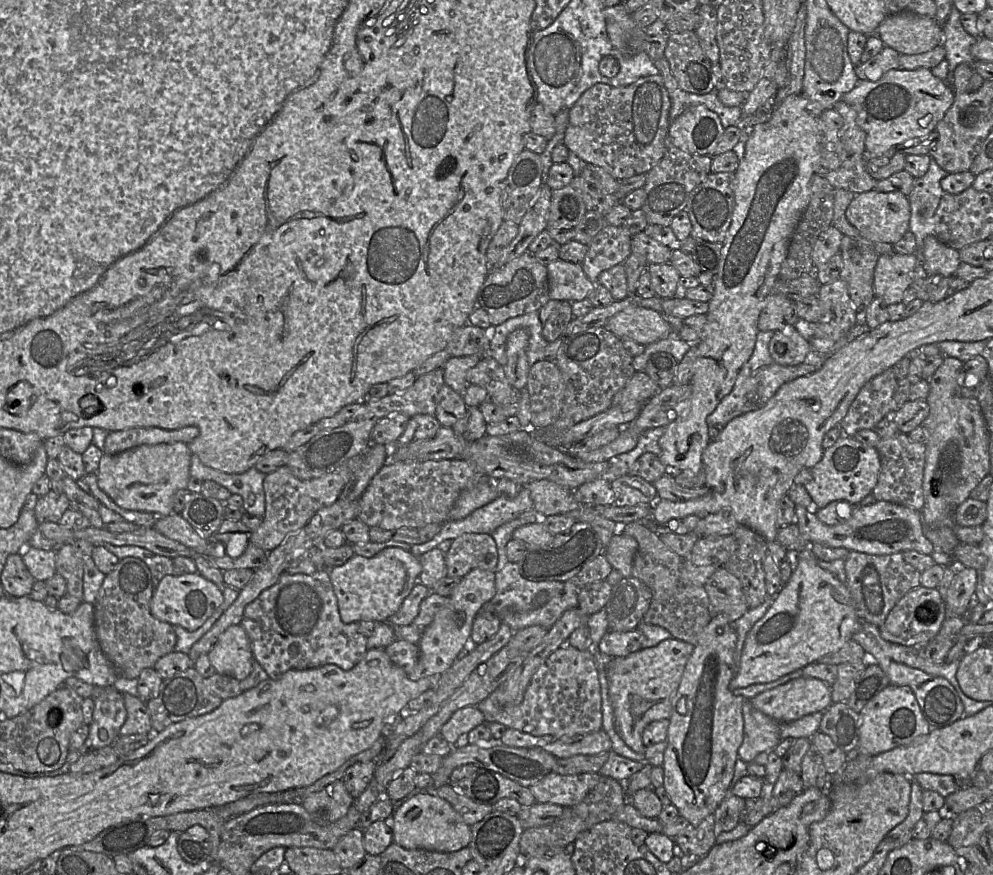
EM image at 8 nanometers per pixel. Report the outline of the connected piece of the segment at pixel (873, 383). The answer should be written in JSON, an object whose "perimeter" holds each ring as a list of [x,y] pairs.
{"perimeter":[[[892,367],[867,382],[839,425],[843,435],[853,437],[860,430],[874,429],[883,418],[891,416],[897,386]]]}

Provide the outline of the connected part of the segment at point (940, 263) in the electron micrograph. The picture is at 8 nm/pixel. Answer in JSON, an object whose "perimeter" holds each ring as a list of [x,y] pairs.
{"perimeter":[[[933,235],[924,239],[922,265],[928,275],[954,276],[960,263],[958,250],[942,243]]]}

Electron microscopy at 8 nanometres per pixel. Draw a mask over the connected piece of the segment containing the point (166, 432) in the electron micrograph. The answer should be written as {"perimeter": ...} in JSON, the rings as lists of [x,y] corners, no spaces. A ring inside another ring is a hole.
{"perimeter":[[[185,426],[179,429],[160,427],[135,427],[108,433],[103,452],[118,454],[141,445],[157,445],[159,443],[190,443],[199,435],[196,426]]]}

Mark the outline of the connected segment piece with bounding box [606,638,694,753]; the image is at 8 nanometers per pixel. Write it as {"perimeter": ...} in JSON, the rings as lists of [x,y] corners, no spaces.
{"perimeter":[[[670,638],[628,656],[609,659],[606,673],[616,731],[633,751],[645,753],[642,733],[648,724],[656,720],[670,719],[673,697],[676,695],[686,663],[693,650],[692,644]]]}

